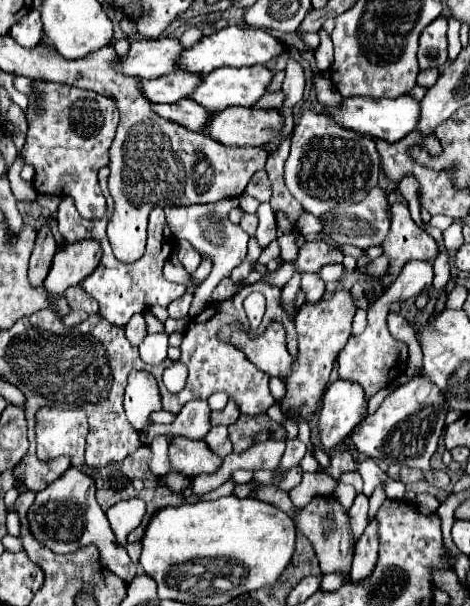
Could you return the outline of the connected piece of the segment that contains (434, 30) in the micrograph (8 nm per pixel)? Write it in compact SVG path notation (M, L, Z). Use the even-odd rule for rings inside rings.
M437 17L419 35L419 69L439 69L447 63L447 19Z

